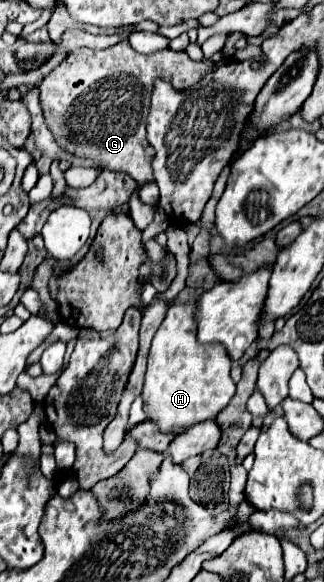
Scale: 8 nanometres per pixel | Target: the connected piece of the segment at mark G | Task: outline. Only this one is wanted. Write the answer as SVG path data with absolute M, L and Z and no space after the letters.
M127 39L119 41L117 45L111 45L109 49L77 49L69 53L67 59L59 67L55 67L39 85L43 117L61 149L67 149L67 145L73 143L73 155L83 153L83 157L89 157L97 167L129 173L135 181L139 181L139 185L143 185L153 179L151 173L153 149L149 147L149 159L147 159L147 131L145 131L145 117L149 115L149 97L151 97L153 81L167 79L175 89L187 89L189 85L195 85L201 77L211 72L212 65L217 67L219 64L219 60L215 58L204 58L196 62L185 51L173 51L173 49L163 49L151 55L137 53L127 43Z

